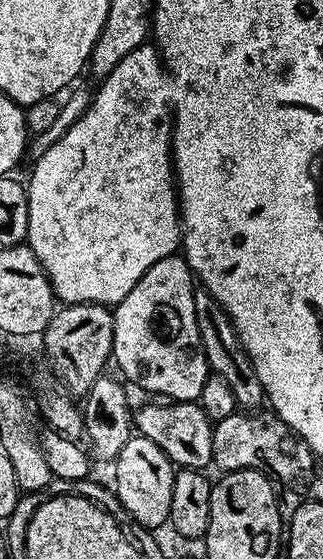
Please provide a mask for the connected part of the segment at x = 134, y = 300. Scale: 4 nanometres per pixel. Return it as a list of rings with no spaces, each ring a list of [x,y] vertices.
[[[175,253],[156,261],[140,281],[113,308],[114,313],[114,353],[113,362],[138,387],[151,391],[151,396],[165,397],[170,401],[188,403],[202,398],[204,381],[211,374],[206,364],[206,354],[202,348],[200,329],[196,321],[196,305],[194,304],[195,288],[190,287],[191,280],[182,276],[184,259],[181,254]]]

